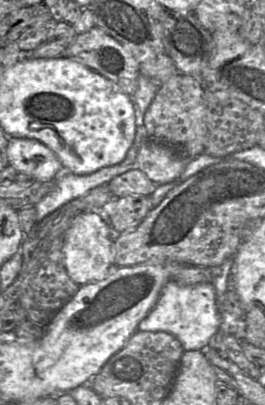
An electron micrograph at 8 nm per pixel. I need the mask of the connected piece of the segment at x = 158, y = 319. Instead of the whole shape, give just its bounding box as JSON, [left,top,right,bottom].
[137,280,221,351]

